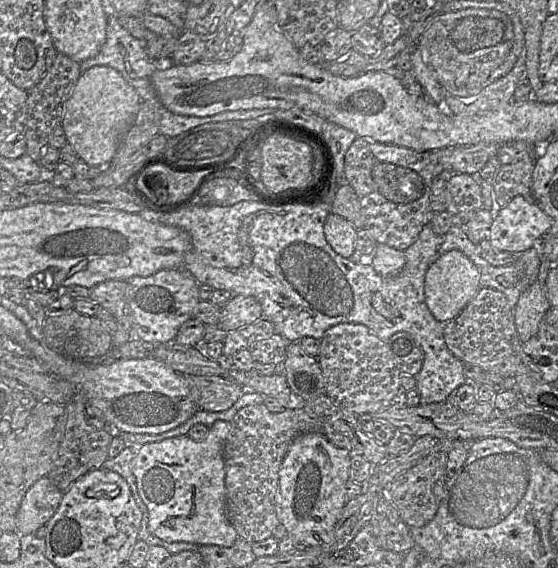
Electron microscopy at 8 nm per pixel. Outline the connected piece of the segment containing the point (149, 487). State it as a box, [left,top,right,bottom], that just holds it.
[131,421,238,547]

